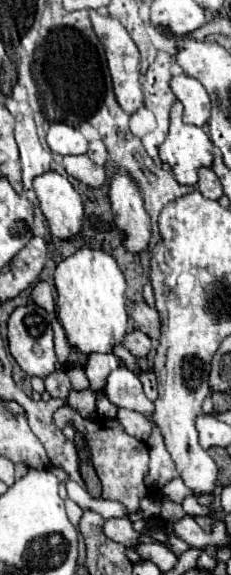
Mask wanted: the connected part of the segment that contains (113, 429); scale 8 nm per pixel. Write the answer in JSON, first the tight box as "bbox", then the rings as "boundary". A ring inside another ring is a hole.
{"bbox":[55,407,149,509],"boundary":[[[71,407],[57,409],[55,423],[61,429],[65,425],[73,425],[75,429],[83,431],[83,435],[89,443],[91,461],[93,461],[95,471],[97,471],[101,485],[103,485],[101,497],[111,499],[111,501],[121,501],[129,509],[139,509],[139,501],[149,495],[149,489],[145,489],[145,485],[143,485],[143,475],[147,473],[147,465],[149,465],[147,445],[143,441],[137,441],[135,437],[129,437],[119,421],[115,421],[115,419],[87,421],[87,419],[81,419],[81,415]]]}

